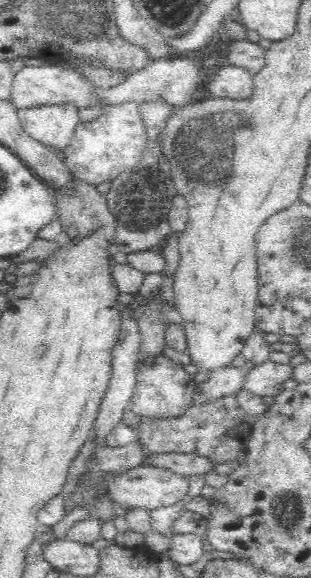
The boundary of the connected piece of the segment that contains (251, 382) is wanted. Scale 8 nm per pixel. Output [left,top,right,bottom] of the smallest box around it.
[244,360,294,398]

